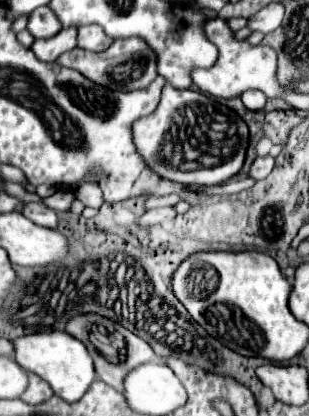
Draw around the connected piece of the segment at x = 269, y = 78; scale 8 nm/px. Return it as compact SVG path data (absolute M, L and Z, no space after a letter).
M216 17L204 23L204 35L208 37L208 41L212 41L218 49L218 59L212 67L208 69L192 69L190 77L194 81L194 85L204 91L210 93L214 97L238 97L242 91L246 89L260 89L264 91L268 97L280 97L280 93L284 91L280 87L280 83L276 81L276 55L274 49L264 47L264 45L248 45L246 41L236 41L234 33L228 29L226 21Z

